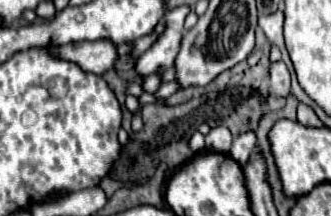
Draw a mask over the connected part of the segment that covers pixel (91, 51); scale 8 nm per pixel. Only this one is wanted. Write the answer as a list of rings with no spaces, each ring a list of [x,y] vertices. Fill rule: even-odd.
[[[97,40],[97,42],[81,42],[81,44],[65,44],[53,48],[61,58],[71,60],[85,68],[87,72],[103,74],[113,68],[117,60],[117,46],[109,40]]]

